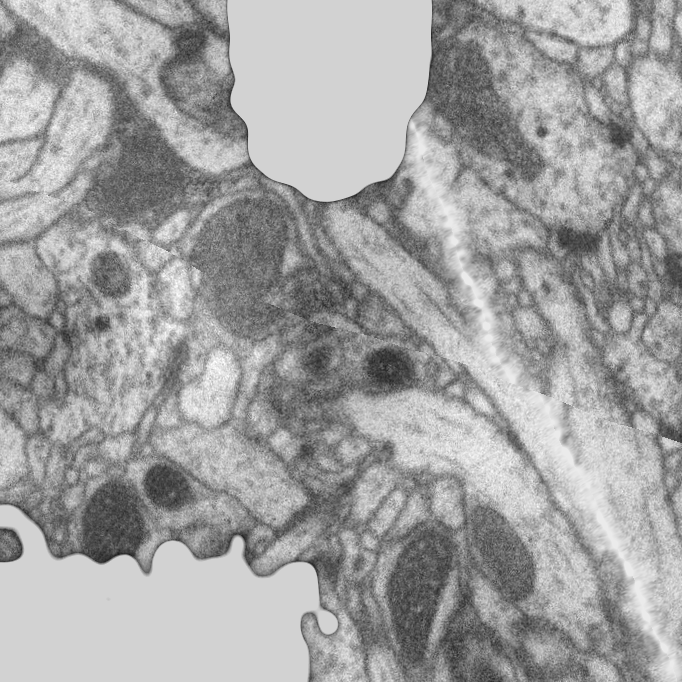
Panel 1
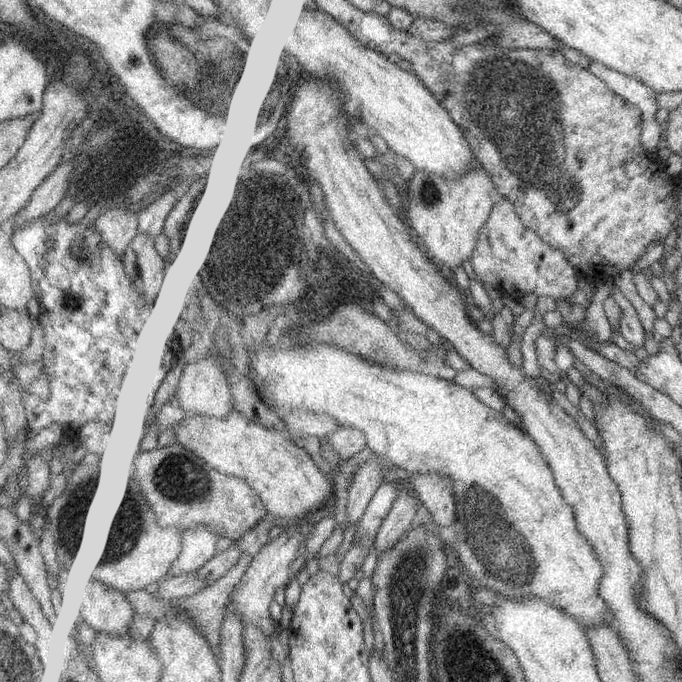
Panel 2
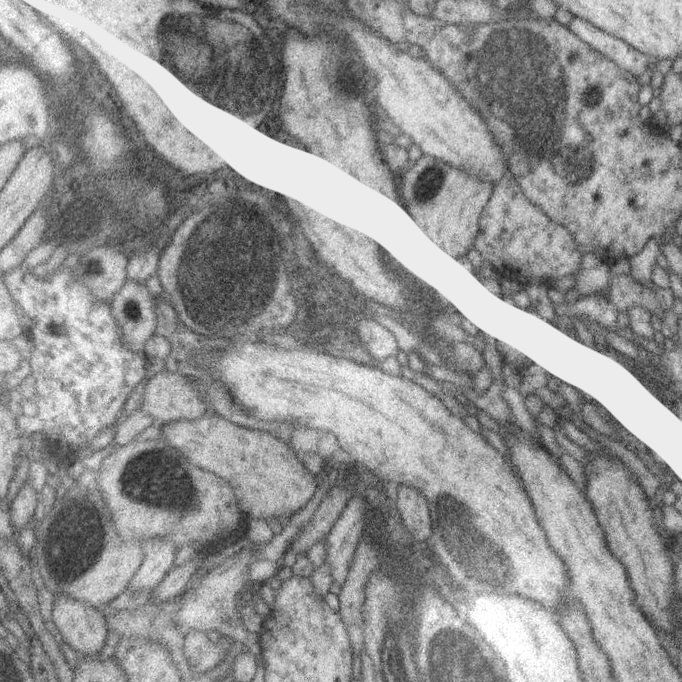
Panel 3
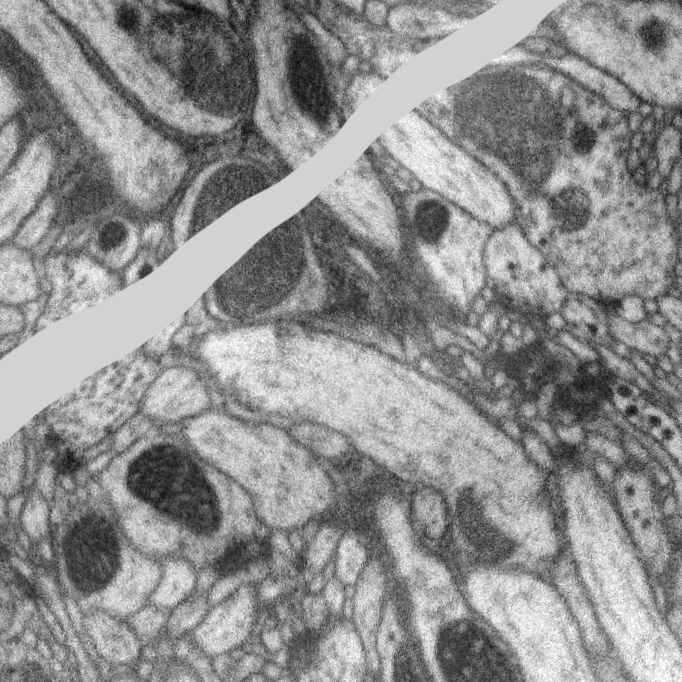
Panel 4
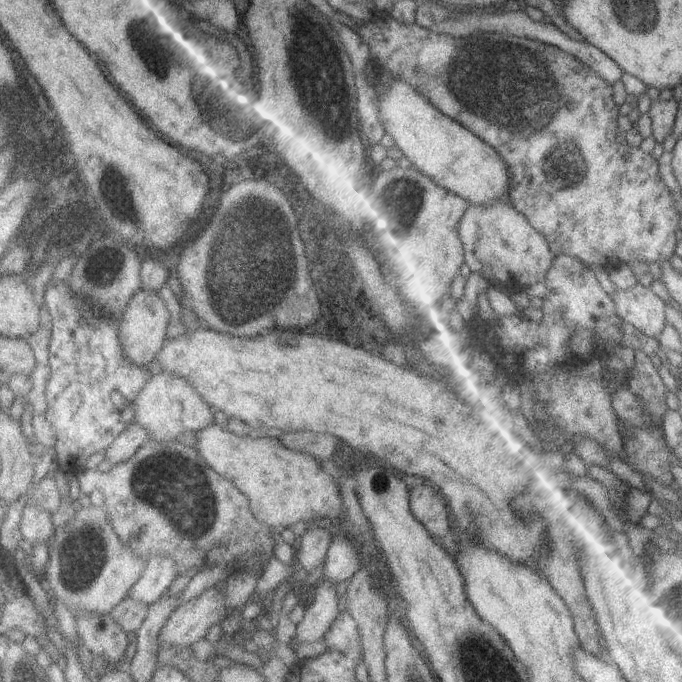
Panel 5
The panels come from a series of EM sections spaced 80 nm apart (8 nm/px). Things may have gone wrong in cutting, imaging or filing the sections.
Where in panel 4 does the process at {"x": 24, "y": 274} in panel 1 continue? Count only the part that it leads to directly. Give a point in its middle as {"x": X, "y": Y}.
{"x": 9, "y": 268}

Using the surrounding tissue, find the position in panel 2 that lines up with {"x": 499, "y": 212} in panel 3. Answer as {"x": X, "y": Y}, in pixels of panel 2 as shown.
{"x": 495, "y": 236}

